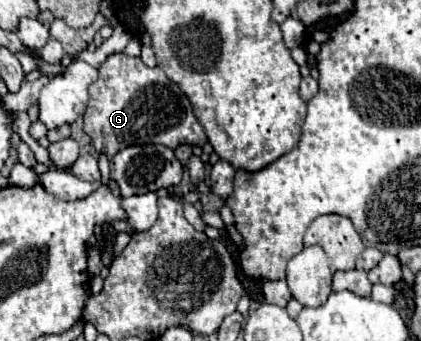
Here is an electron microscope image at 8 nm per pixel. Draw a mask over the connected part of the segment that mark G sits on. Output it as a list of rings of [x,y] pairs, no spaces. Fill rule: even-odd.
[[[124,53],[110,55],[100,67],[98,81],[90,85],[84,131],[90,135],[96,151],[108,159],[130,145],[160,143],[176,149],[182,143],[204,145],[208,141],[180,87],[170,81],[160,67],[150,69],[140,57],[128,57]]]

